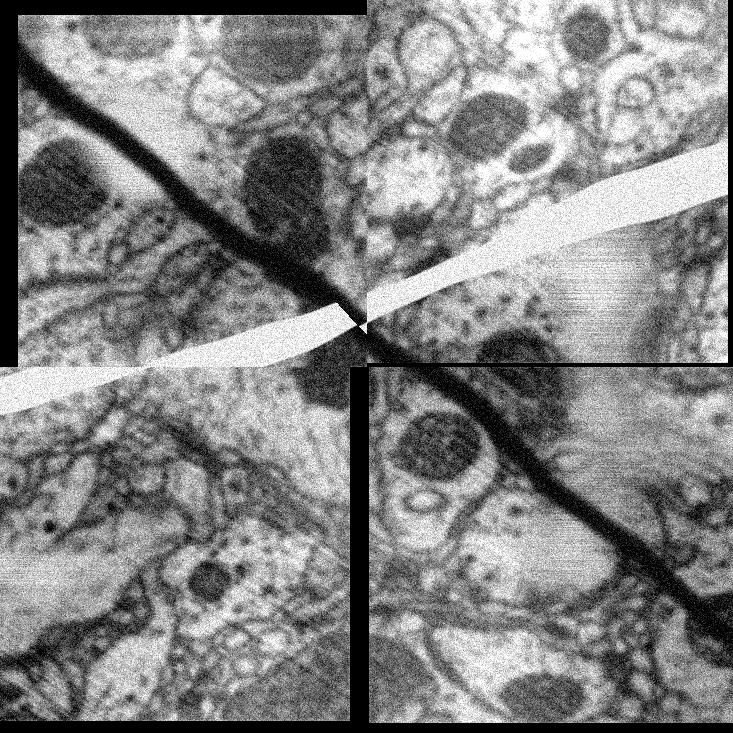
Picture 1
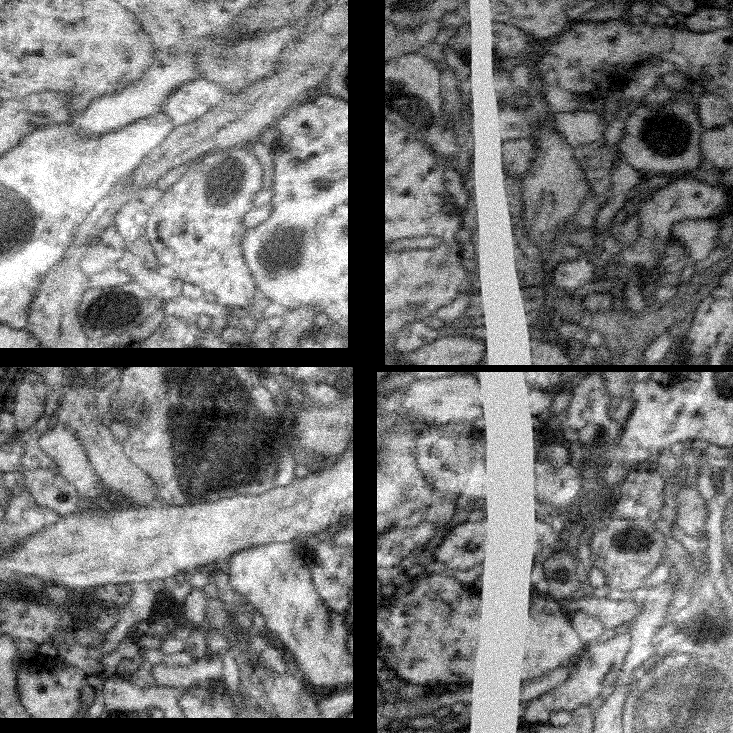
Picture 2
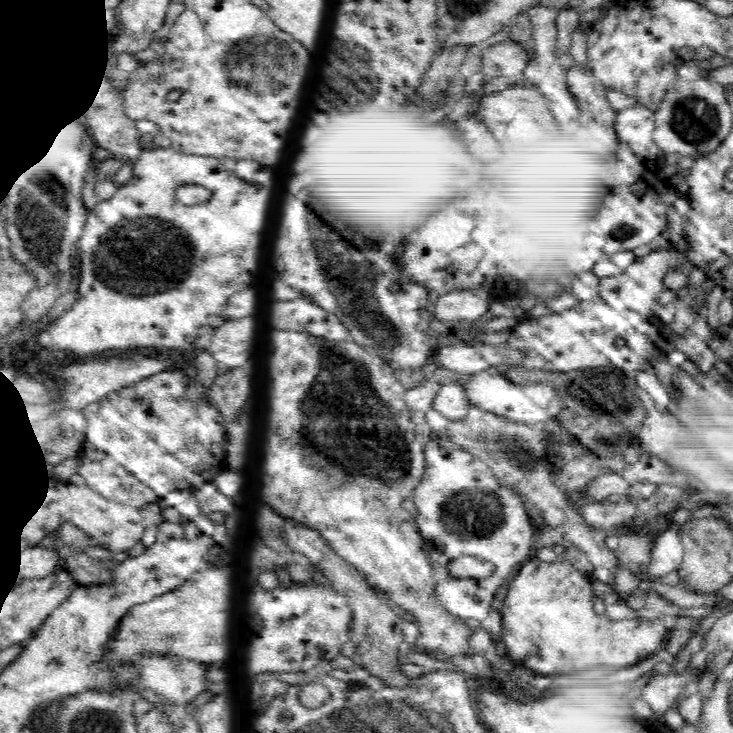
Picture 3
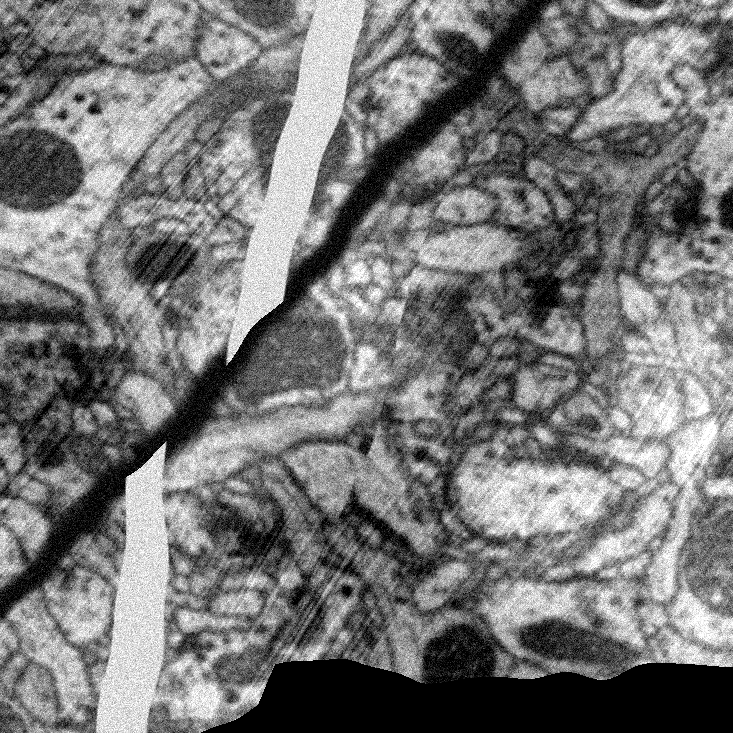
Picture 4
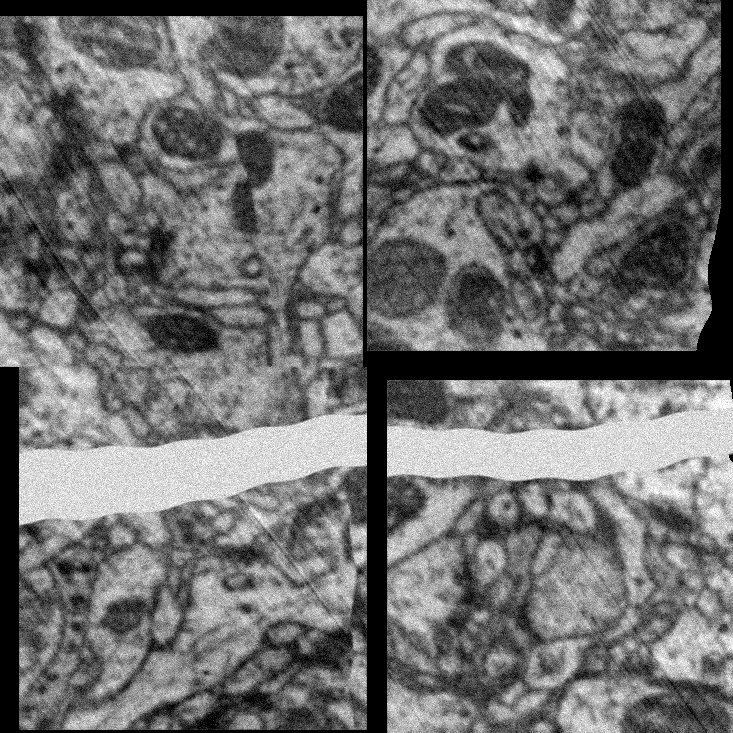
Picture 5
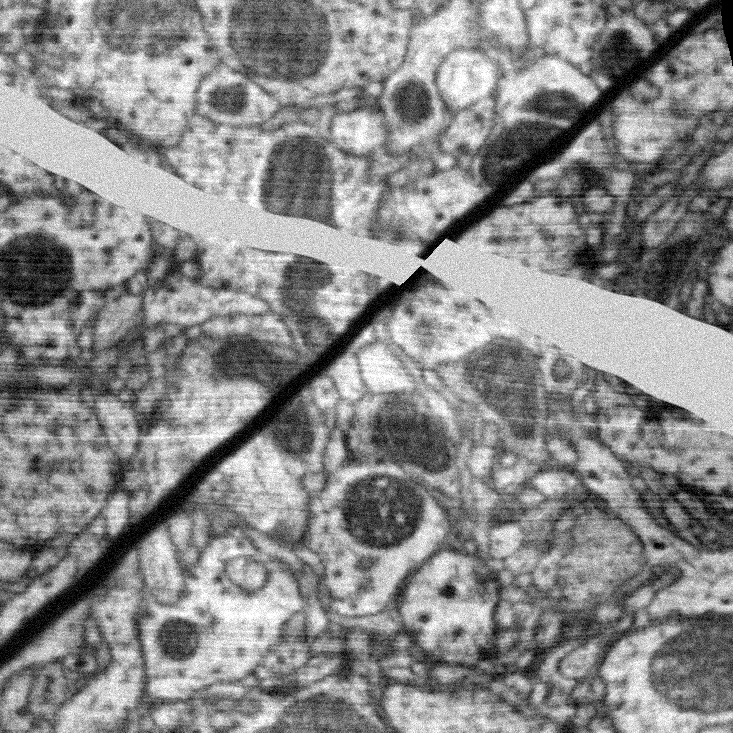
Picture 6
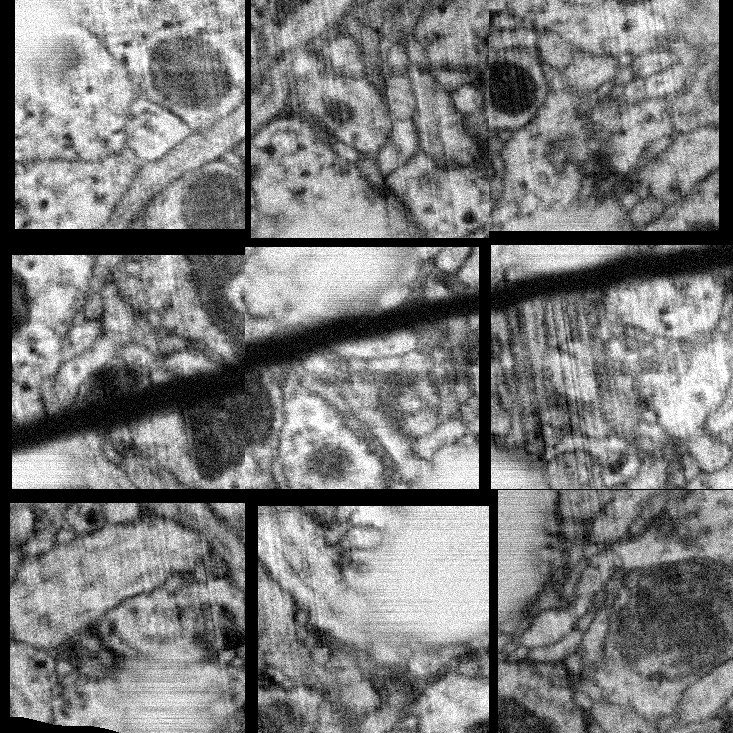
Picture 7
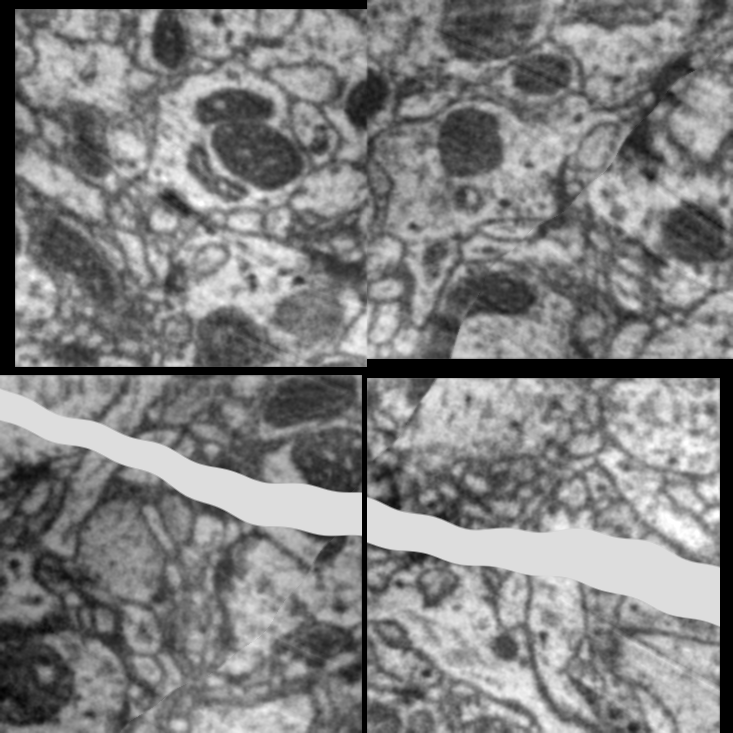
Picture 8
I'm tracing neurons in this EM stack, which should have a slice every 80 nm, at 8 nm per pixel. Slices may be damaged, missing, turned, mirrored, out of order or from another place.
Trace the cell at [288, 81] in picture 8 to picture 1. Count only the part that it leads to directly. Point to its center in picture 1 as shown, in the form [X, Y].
[428, 54]

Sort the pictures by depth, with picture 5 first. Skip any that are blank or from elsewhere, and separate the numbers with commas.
5, 8, 6, 1, 3, 7, 4, 2

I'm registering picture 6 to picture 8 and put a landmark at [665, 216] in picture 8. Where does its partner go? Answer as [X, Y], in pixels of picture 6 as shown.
[62, 253]

